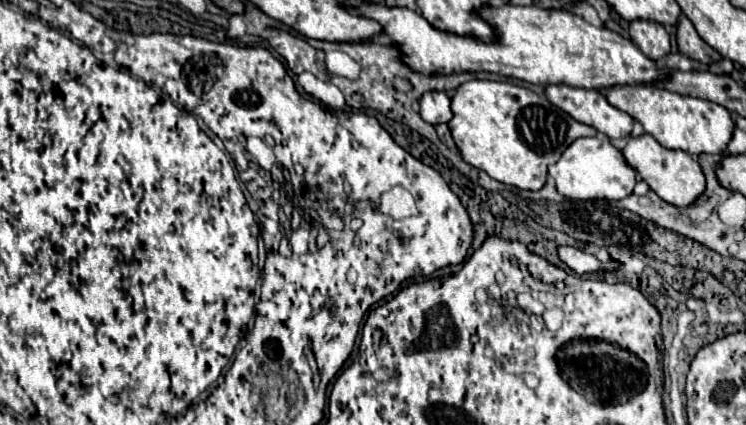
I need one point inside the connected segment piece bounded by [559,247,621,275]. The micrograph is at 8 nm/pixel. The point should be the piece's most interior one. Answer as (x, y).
(581, 262)

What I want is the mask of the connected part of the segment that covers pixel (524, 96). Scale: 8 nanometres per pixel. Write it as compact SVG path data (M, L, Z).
M479 79L465 81L465 85L459 85L455 97L451 99L451 111L453 111L453 119L447 125L463 161L485 171L489 177L505 185L513 185L513 187L529 189L529 191L539 191L545 185L549 163L559 161L565 147L569 147L579 137L597 135L593 127L575 121L569 113L549 103L545 95L537 95L535 91L529 91L513 83L479 81Z

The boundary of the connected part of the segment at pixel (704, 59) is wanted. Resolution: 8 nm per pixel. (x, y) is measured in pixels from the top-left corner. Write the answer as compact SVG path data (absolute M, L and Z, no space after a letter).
M685 15L679 17L679 25L677 25L677 45L679 45L679 51L685 57L695 59L695 61L701 61L705 65L711 65L711 63L723 59L713 47L709 47L699 37L699 33L693 27L693 23Z

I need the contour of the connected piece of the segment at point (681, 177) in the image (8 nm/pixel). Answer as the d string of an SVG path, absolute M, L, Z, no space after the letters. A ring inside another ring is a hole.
M649 133L641 135L641 137L631 137L627 141L627 145L621 149L621 155L625 157L627 165L631 165L637 175L641 175L641 179L667 203L677 205L677 207L685 207L691 205L705 189L705 177L703 171L699 167L697 161L691 159L689 153L679 151L679 149L665 149L663 145L659 145Z

